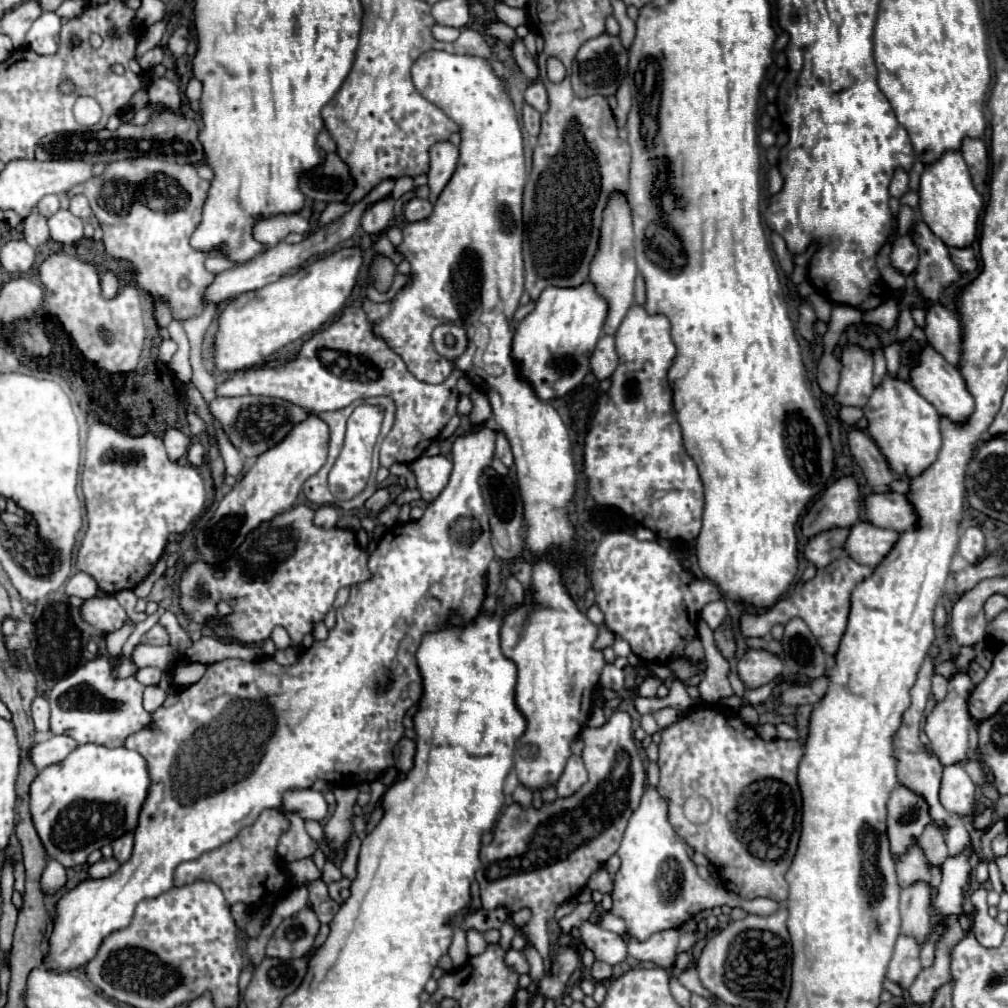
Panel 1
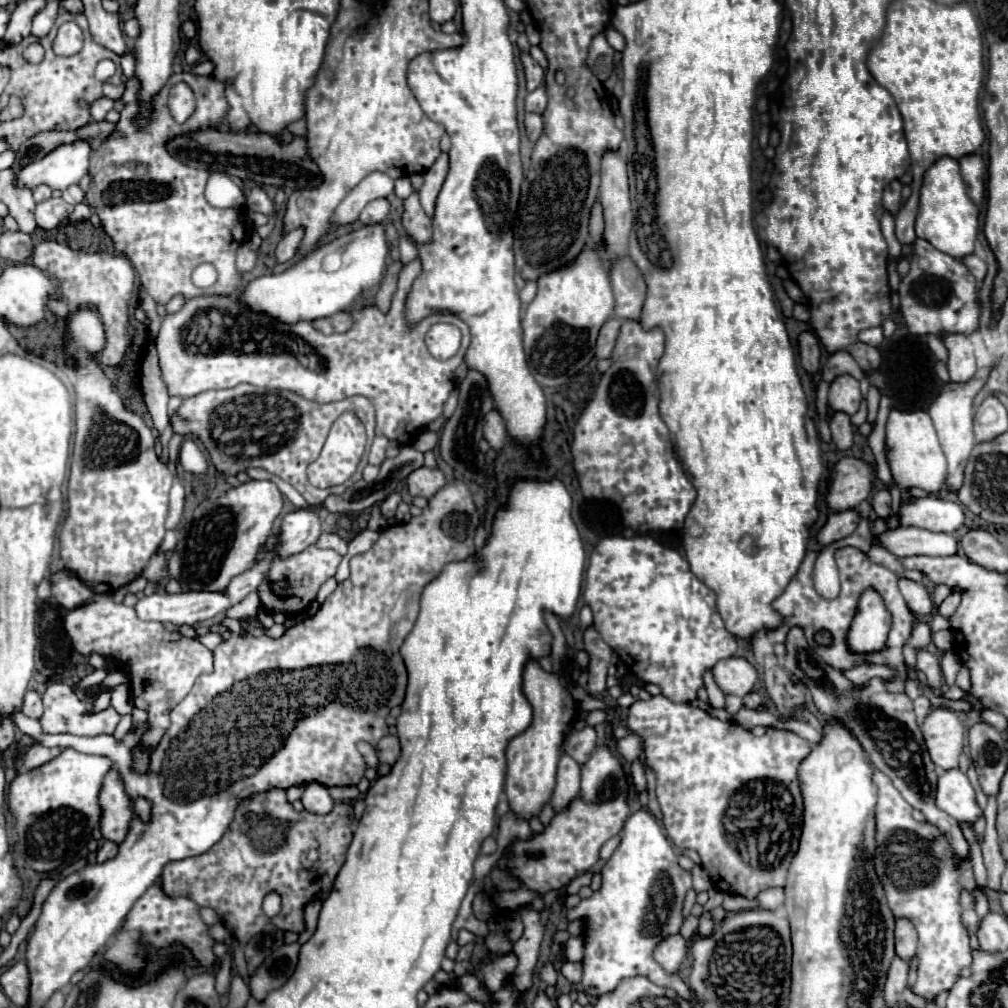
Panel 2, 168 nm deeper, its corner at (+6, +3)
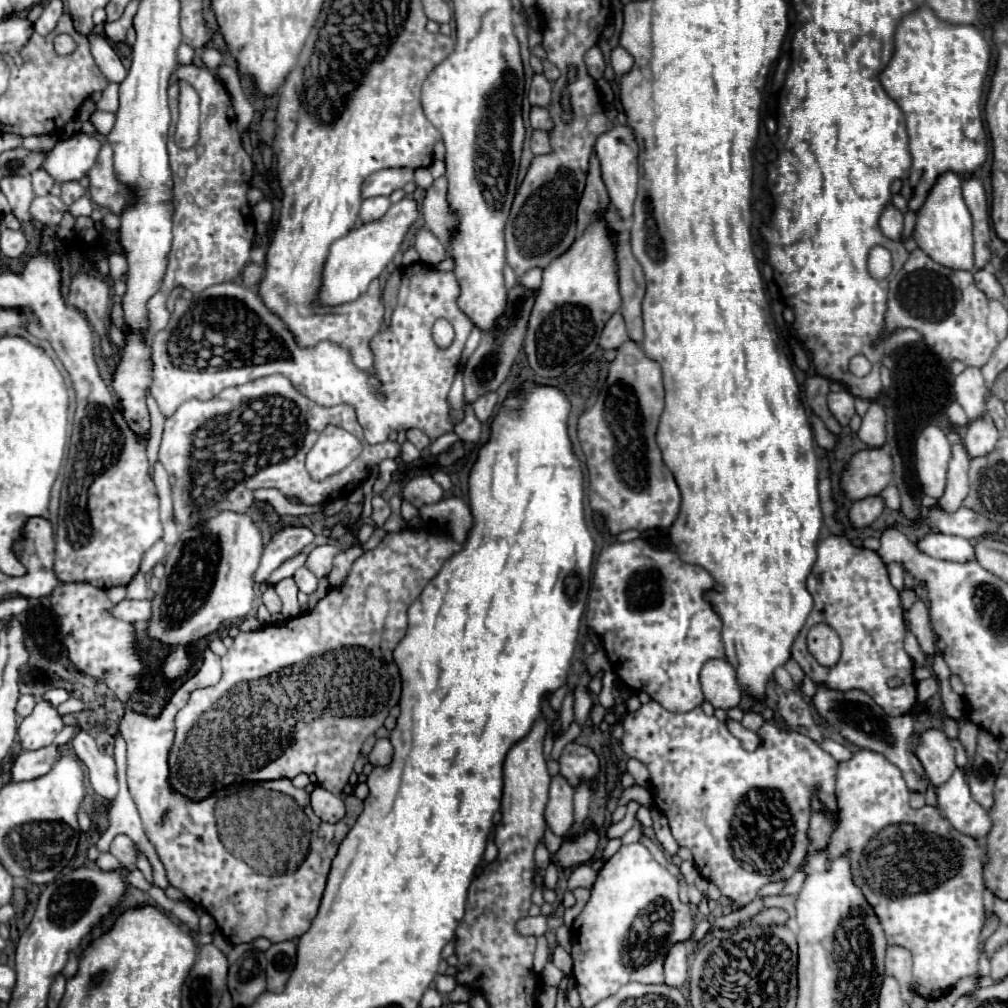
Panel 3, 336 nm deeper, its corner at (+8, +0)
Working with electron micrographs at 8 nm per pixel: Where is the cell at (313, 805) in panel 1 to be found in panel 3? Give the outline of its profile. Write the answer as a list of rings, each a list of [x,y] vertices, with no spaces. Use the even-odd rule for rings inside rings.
[[[319,785],[311,793],[311,807],[313,807],[313,813],[321,821],[327,821],[327,823],[337,823],[345,815],[343,799],[333,795],[333,793],[329,793],[327,789],[323,789]]]

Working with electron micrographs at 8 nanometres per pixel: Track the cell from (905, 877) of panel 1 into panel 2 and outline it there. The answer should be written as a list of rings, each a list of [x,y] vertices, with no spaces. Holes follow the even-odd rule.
[[[873,770],[873,782],[879,790],[875,806],[875,872],[883,884],[893,916],[911,920],[919,934],[919,966],[913,992],[933,1000],[939,992],[949,990],[959,974],[973,962],[969,932],[961,920],[961,892],[967,890],[973,894],[977,888],[971,860],[959,860],[947,838],[939,838],[941,832],[931,822],[913,820],[913,808],[887,774]]]

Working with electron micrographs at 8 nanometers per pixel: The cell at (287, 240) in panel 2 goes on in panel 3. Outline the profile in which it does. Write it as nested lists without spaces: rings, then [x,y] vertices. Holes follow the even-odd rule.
[[[249,263],[249,265],[245,267],[245,271],[243,271],[243,283],[245,283],[247,287],[253,287],[253,285],[257,285],[257,283],[261,281],[263,273],[265,273],[265,269],[263,269],[261,265]]]

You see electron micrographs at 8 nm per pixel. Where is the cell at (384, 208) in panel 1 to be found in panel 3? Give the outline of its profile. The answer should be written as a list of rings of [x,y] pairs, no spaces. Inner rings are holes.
[[[371,197],[371,199],[365,199],[361,209],[359,209],[359,217],[363,223],[371,223],[371,221],[377,221],[379,217],[383,217],[389,209],[391,201],[389,197]]]

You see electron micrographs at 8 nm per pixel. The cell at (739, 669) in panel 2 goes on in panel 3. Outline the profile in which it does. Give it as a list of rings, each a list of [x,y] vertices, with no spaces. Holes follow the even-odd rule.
[[[711,659],[701,669],[701,685],[705,699],[719,709],[737,707],[741,701],[741,687],[737,673],[729,661]]]

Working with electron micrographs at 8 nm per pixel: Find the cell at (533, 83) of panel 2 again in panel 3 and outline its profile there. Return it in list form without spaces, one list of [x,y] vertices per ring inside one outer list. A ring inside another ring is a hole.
[[[535,73],[533,81],[531,81],[531,89],[529,89],[529,101],[531,101],[531,105],[547,107],[549,99],[551,99],[551,83],[545,79],[545,75]]]

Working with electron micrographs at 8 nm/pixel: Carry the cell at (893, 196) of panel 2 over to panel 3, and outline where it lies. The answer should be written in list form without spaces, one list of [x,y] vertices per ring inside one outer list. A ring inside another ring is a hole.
[[[887,203],[887,209],[883,209],[883,213],[879,217],[879,227],[885,237],[897,241],[901,237],[901,229],[903,229],[903,213],[899,209],[895,209],[891,203]]]

